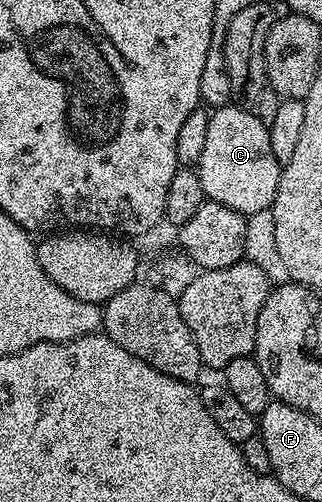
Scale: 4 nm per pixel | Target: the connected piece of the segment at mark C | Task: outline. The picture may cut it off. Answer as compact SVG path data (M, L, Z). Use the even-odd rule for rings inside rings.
M238 104L217 107L210 114L204 153L200 155L196 169L209 201L219 202L247 216L273 207L282 175L282 166L276 156L272 156L268 127L257 118L253 109Z

